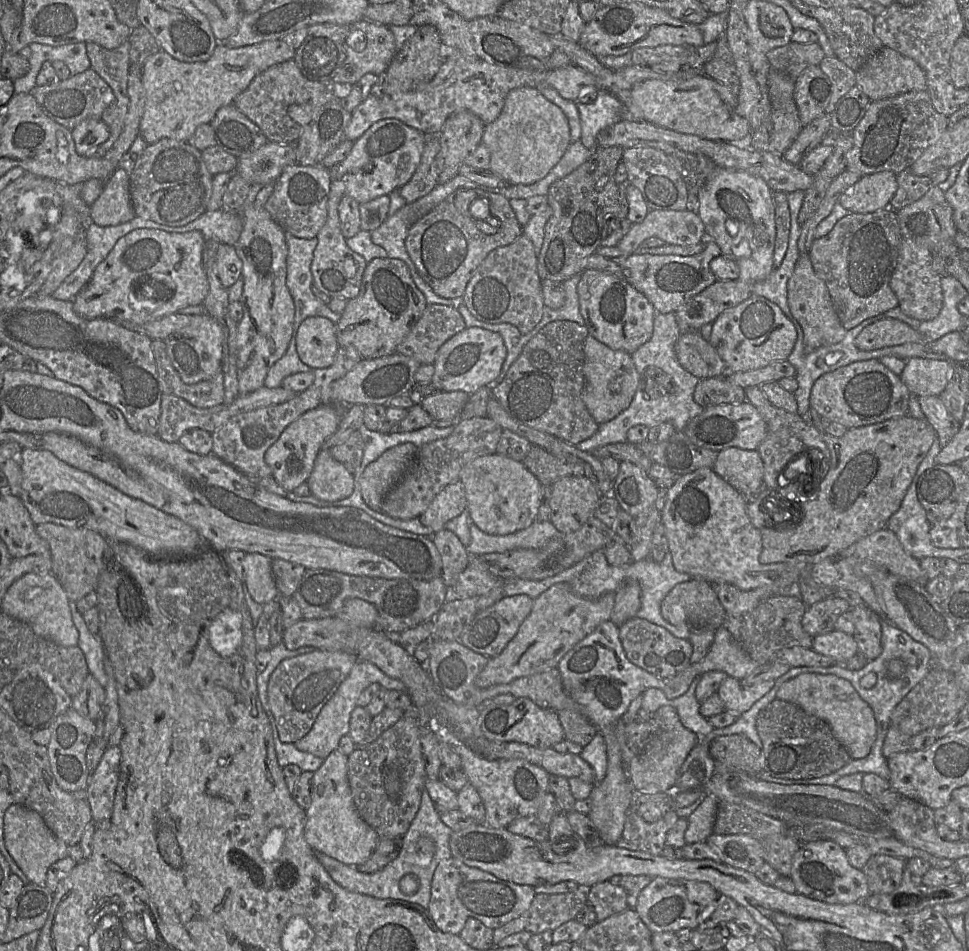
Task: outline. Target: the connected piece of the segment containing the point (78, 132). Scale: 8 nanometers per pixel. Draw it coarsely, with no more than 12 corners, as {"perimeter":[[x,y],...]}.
{"perimeter":[[85,119],[71,130],[76,152],[94,156],[110,136],[102,119]]}

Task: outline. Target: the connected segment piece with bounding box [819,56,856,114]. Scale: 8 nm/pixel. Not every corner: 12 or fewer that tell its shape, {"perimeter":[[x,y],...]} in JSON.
{"perimeter":[[836,56],[819,64],[832,85],[826,114],[856,84],[856,72]]}

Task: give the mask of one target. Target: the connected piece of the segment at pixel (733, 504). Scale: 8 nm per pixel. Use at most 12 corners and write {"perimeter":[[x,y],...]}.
{"perimeter":[[713,468],[679,476],[661,523],[675,569],[744,591],[760,563],[747,499]]}

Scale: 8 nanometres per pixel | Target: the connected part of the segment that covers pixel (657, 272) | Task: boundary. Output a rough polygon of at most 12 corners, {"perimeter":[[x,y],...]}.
{"perimeter":[[706,238],[692,256],[629,255],[625,278],[656,313],[675,313],[717,281]]}

